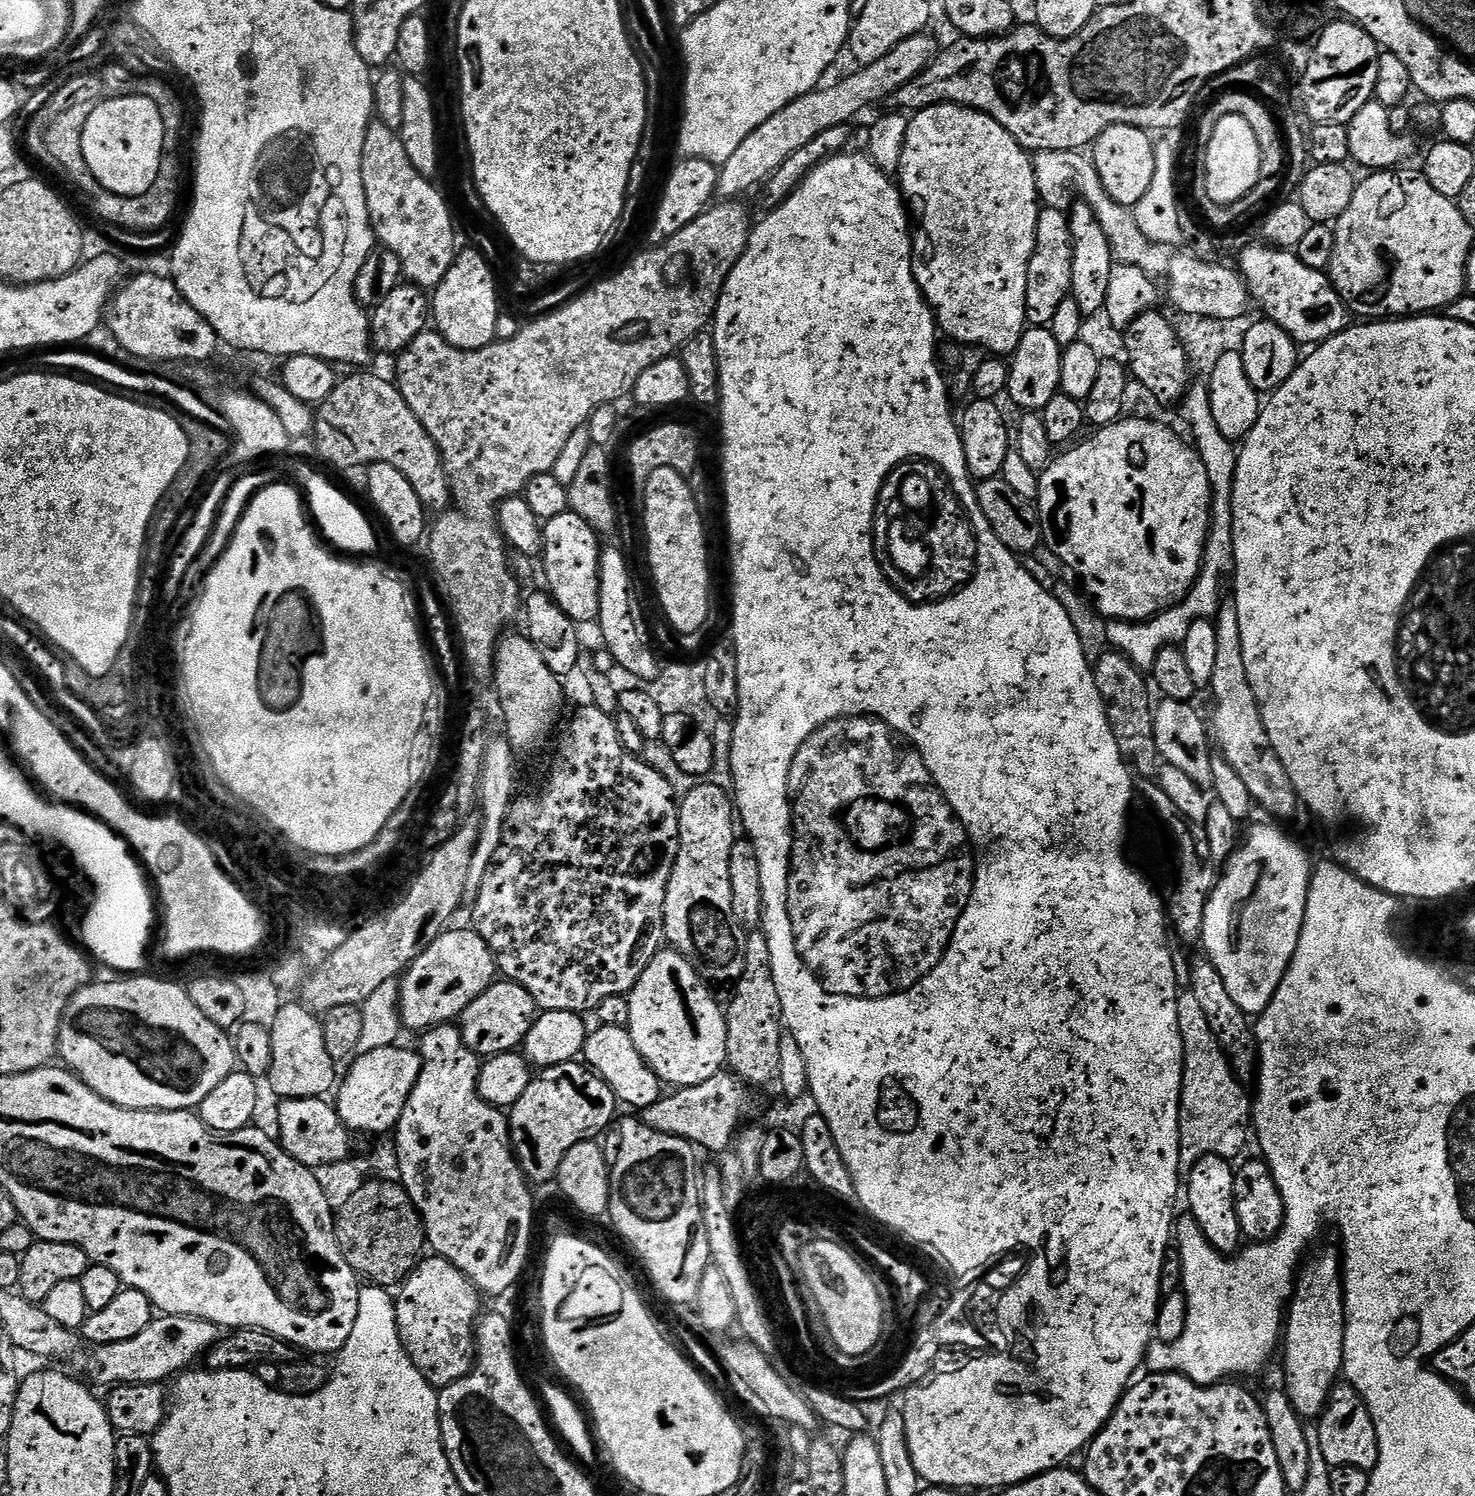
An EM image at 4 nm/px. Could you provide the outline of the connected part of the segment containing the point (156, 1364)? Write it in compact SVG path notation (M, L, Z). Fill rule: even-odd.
M157 1315L134 1338L127 1342L110 1342L97 1344L88 1356L87 1379L93 1385L108 1384L159 1384L179 1377L185 1370L191 1369L196 1359L203 1357L220 1339L222 1329L218 1324L211 1324L202 1318L189 1316ZM92 1380L93 1381L92 1381ZM96 1383L96 1384L95 1384Z

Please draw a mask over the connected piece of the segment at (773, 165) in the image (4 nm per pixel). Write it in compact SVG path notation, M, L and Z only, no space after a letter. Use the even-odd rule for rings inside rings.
M935 35L929 40L906 38L898 42L898 46L890 50L890 54L878 58L878 62L857 67L857 72L852 72L833 84L825 83L812 92L802 94L794 102L790 102L790 106L782 106L782 110L766 118L766 122L762 122L758 130L750 130L750 134L742 138L738 150L734 150L734 154L730 154L730 158L719 165L717 193L724 198L740 198L743 197L743 192L748 192L751 188L759 189L774 174L774 170L778 170L778 166L782 166L782 162L786 162L790 154L794 154L794 150L806 146L806 142L814 142L814 138L822 134L822 130L855 121L855 116L863 108L868 108L879 100L887 101L906 82L910 82L910 78L922 74L937 51L938 40Z

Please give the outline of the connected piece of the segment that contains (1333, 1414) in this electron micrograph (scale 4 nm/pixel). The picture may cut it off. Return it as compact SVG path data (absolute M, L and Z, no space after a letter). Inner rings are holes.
M1337 1382L1332 1387L1332 1396L1324 1407L1324 1413L1318 1418L1317 1428L1323 1457L1331 1469L1338 1466L1358 1466L1358 1470L1370 1474L1378 1466L1378 1430L1374 1430L1374 1418L1370 1418L1370 1410L1353 1384Z

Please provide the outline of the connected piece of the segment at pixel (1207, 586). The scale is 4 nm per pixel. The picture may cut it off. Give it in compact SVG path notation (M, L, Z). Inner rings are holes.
M1193 383L1185 392L1184 399L1180 401L1178 411L1180 411L1181 418L1188 423L1189 430L1192 431L1191 443L1202 458L1202 466L1206 466L1206 478L1210 478L1212 514L1208 521L1208 537L1204 543L1204 561L1200 563L1200 573L1195 586L1188 593L1188 597L1150 620L1139 622L1108 620L1109 645L1115 651L1121 652L1135 668L1145 674L1151 673L1154 662L1163 648L1183 645L1186 630L1190 630L1190 626L1194 626L1194 622L1212 620L1215 617L1220 610L1222 597L1225 595L1225 593L1223 594L1224 583L1227 580L1229 583L1236 563L1234 558L1234 510L1232 509L1236 473L1232 471L1232 450L1211 452L1208 449L1212 440L1223 441L1224 435L1222 430L1218 430L1218 422L1214 422L1214 414L1210 410L1210 394L1207 383Z

